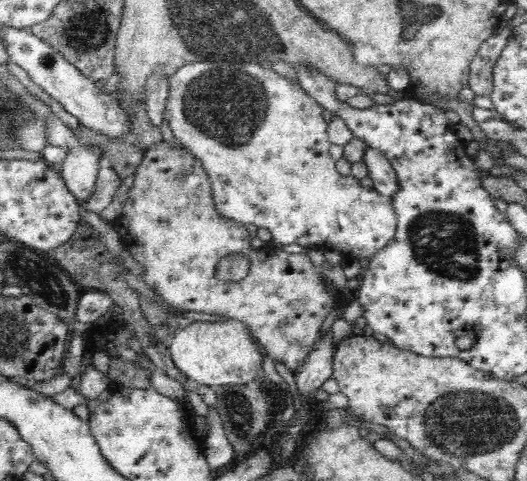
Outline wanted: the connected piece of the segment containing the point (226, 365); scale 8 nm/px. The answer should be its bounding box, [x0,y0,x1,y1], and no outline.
[169,317,264,385]

